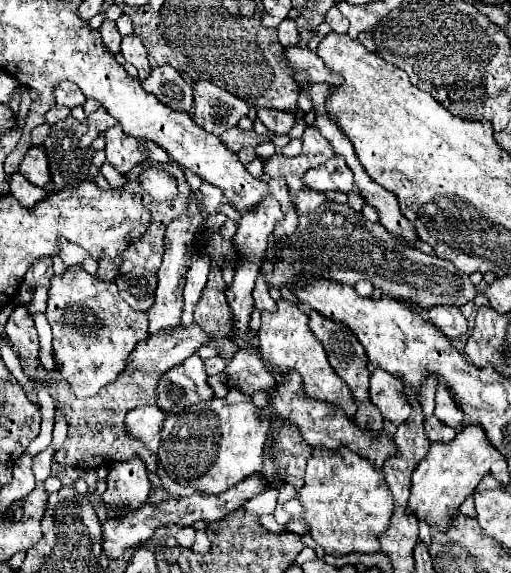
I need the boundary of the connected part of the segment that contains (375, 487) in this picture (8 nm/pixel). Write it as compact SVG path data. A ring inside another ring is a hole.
M317 446L313 450L299 500L307 510L305 522L309 524L313 540L331 556L377 552L379 534L387 530L393 510L391 492L387 490L383 472L345 446L339 446L337 450Z

